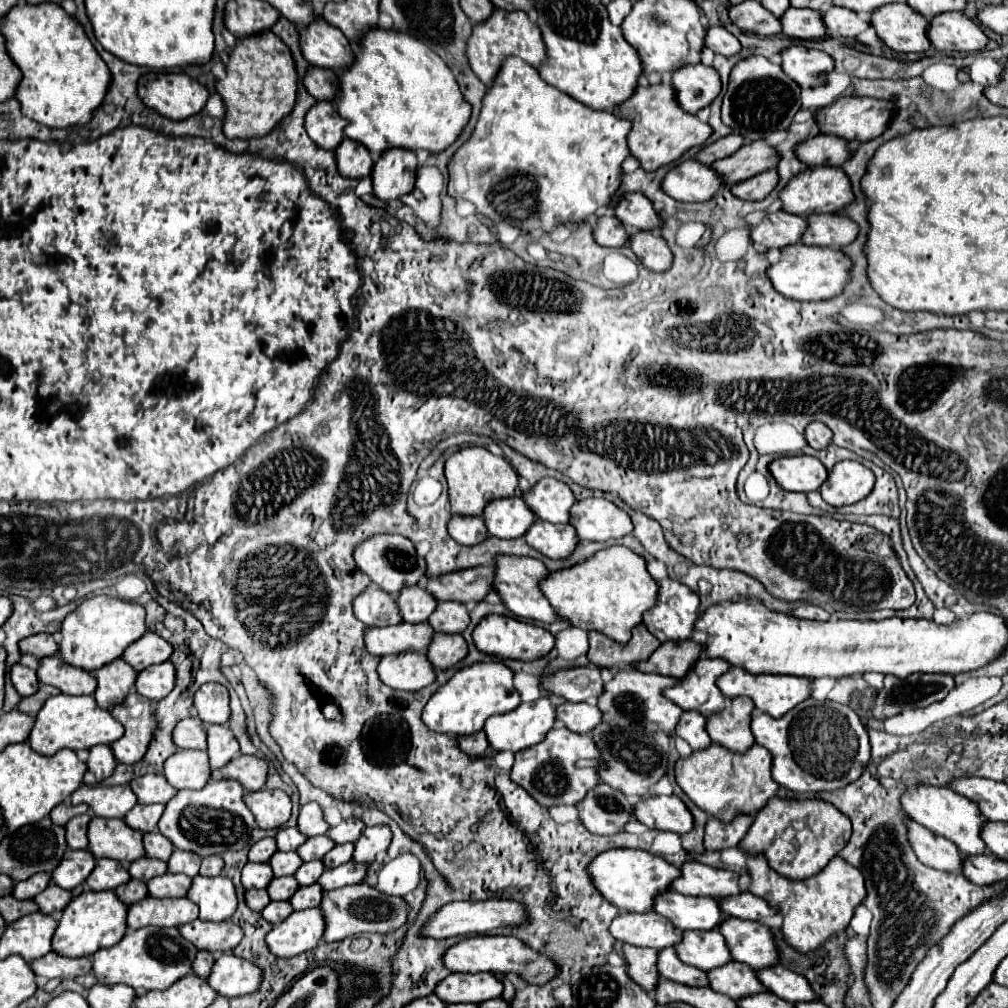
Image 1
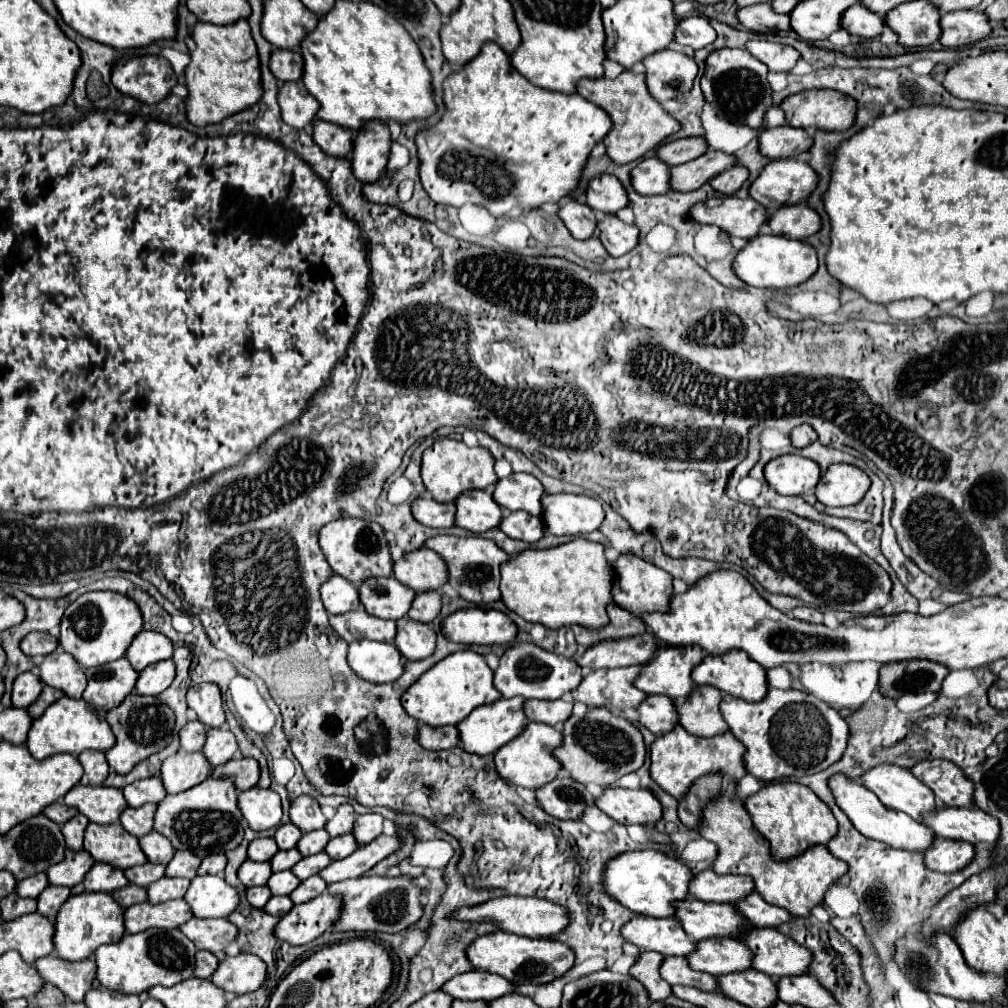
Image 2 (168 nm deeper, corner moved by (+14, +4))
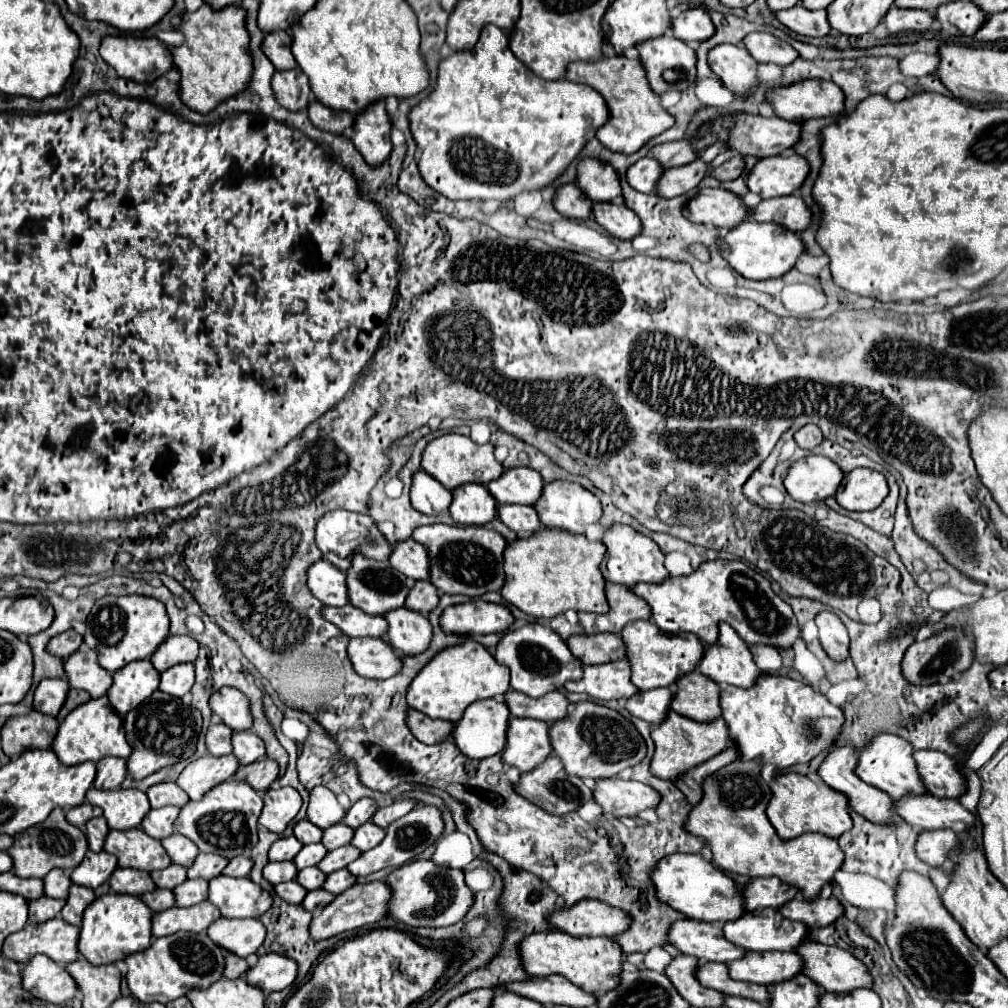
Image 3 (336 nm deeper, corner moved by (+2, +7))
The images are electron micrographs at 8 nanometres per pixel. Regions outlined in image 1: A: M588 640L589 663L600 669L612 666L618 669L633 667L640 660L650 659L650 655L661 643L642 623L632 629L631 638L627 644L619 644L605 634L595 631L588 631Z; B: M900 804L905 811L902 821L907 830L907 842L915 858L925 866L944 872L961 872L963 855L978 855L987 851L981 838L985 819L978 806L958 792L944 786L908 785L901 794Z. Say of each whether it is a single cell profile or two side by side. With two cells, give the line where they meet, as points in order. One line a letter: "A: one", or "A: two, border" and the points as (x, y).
A: one
B: two, border (905, 816), (920, 822), (934, 833), (947, 837), (962, 855)

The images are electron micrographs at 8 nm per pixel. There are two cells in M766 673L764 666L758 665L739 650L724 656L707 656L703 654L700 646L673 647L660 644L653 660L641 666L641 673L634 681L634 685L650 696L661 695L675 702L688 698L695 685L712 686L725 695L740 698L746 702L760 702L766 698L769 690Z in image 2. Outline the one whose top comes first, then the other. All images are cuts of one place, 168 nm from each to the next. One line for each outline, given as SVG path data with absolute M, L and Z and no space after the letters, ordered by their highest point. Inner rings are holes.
M660 644L656 656L650 663L641 666L641 673L634 681L638 690L652 696L661 695L671 698L673 701L683 701L694 690L695 683L692 681L692 669L702 663L705 654L700 646L673 647Z
M739 650L724 654L724 656L707 656L699 665L692 669L692 681L699 686L712 686L722 691L725 695L746 700L746 702L760 702L766 698L769 685L767 670L764 666L752 661L748 655Z

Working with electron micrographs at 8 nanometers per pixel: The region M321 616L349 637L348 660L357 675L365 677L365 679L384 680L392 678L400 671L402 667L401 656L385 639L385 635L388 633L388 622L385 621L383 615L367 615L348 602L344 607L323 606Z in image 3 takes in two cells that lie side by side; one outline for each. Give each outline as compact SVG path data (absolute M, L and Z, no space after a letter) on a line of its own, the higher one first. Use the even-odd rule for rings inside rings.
M350 602L344 607L323 606L321 616L349 638L385 638L388 633L388 622L383 615L367 615Z
M349 638L347 654L354 672L365 679L389 679L402 667L399 652L385 638Z

